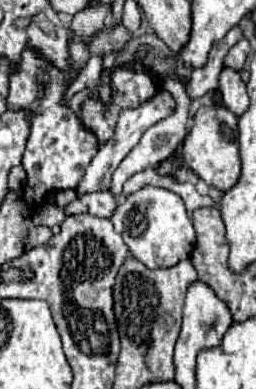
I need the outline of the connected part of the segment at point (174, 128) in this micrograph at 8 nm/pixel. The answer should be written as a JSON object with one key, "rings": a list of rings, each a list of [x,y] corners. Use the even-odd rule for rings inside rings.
{"rings":[[[167,76],[163,88],[167,88],[167,92],[171,92],[179,104],[179,108],[167,118],[161,120],[159,124],[151,126],[139,140],[139,144],[125,156],[125,160],[119,164],[119,168],[113,172],[111,176],[111,186],[109,190],[113,192],[113,196],[121,196],[121,188],[123,188],[123,180],[127,180],[127,176],[131,176],[131,172],[139,172],[139,168],[147,168],[147,164],[159,164],[161,160],[167,160],[175,148],[183,142],[183,138],[187,136],[187,122],[189,122],[189,104],[191,100],[187,100],[187,96],[183,96],[183,84],[179,82],[177,76]]]}

